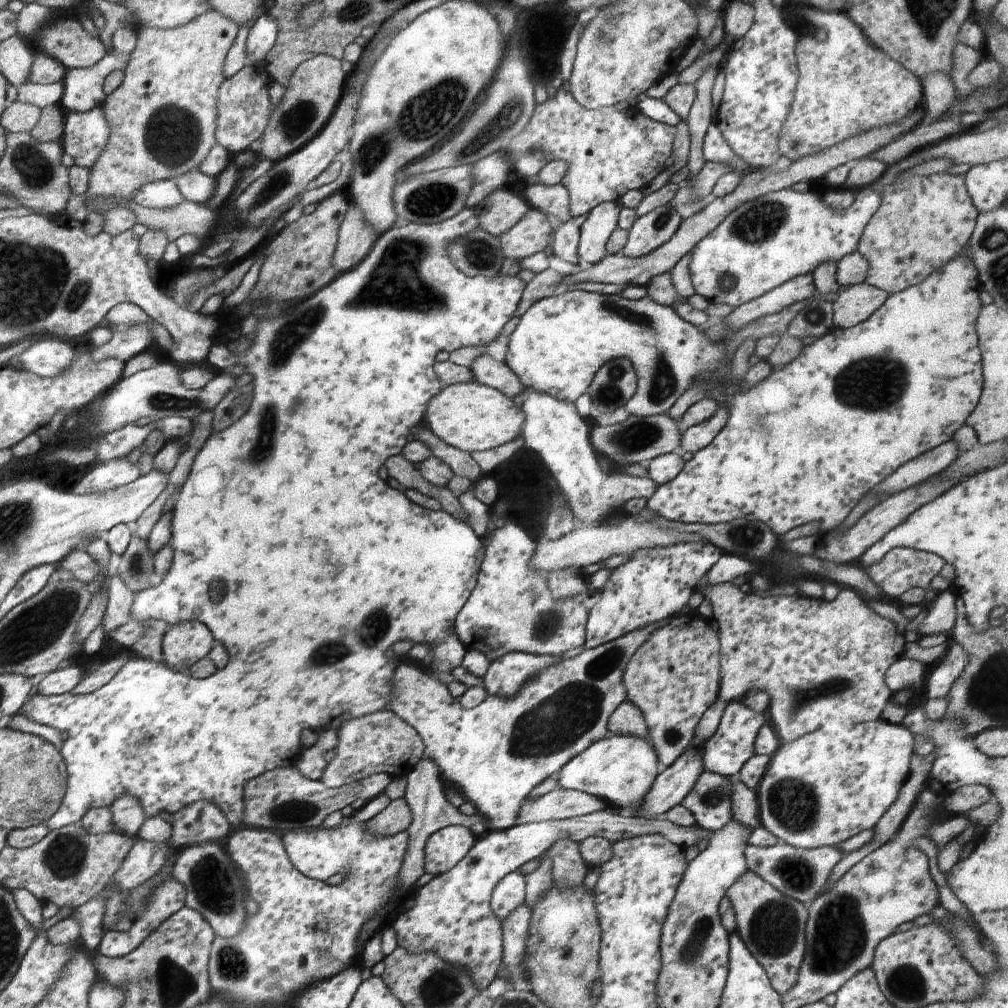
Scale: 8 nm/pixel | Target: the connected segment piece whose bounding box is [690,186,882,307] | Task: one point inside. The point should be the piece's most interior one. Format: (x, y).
(774, 238)

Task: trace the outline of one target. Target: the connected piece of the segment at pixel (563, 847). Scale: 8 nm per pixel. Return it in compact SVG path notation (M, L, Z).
M562 838L552 844L546 852L552 861L553 884L558 888L576 888L583 884L584 877L590 868L584 862L579 851L579 843Z

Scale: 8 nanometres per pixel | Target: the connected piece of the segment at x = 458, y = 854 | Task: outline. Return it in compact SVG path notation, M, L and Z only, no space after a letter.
M450 826L434 832L425 846L425 872L440 876L450 872L474 844L474 834L467 828Z

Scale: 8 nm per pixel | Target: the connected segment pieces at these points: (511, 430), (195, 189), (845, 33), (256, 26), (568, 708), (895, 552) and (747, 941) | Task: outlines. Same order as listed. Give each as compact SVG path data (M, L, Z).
M456 383L442 387L426 407L424 425L446 444L464 452L498 448L512 442L522 432L526 416L512 399L495 388L472 383Z
M200 170L176 176L175 182L183 198L194 204L206 205L216 188L216 179Z
M806 5L799 12L814 18L812 24L825 30L826 38L817 40L806 34L796 43L800 78L788 118L778 136L781 156L794 162L824 152L856 134L896 124L922 105L920 79L881 48L870 46L861 28L846 11L826 12Z
M263 13L251 26L246 39L247 64L263 60L274 46L278 34L278 24L274 16Z
M670 618L633 630L596 648L584 649L573 658L562 659L558 664L546 666L537 676L522 684L516 696L504 698L488 695L478 706L471 709L465 709L459 698L453 697L437 676L434 678L416 666L400 663L390 679L390 709L418 732L425 746L423 758L434 760L438 764L444 784L458 788L464 800L474 804L478 812L489 819L488 831L508 830L517 824L522 801L533 788L542 784L548 776L557 773L577 754L594 744L594 741L610 735L608 719L626 699L622 672L628 660L658 626L668 622Z
M894 547L884 558L864 570L882 591L899 595L907 589L920 587L925 591L932 578L940 574L946 562L936 553L908 547Z
M748 869L728 888L726 897L734 909L736 931L742 942L766 971L772 988L780 996L786 994L798 980L798 971L805 955L807 906L778 892Z

